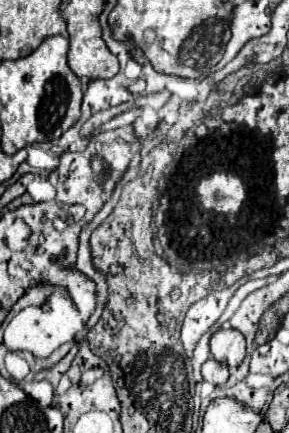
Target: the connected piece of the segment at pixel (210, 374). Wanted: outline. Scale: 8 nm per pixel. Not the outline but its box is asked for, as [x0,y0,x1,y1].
[202,357,228,385]

